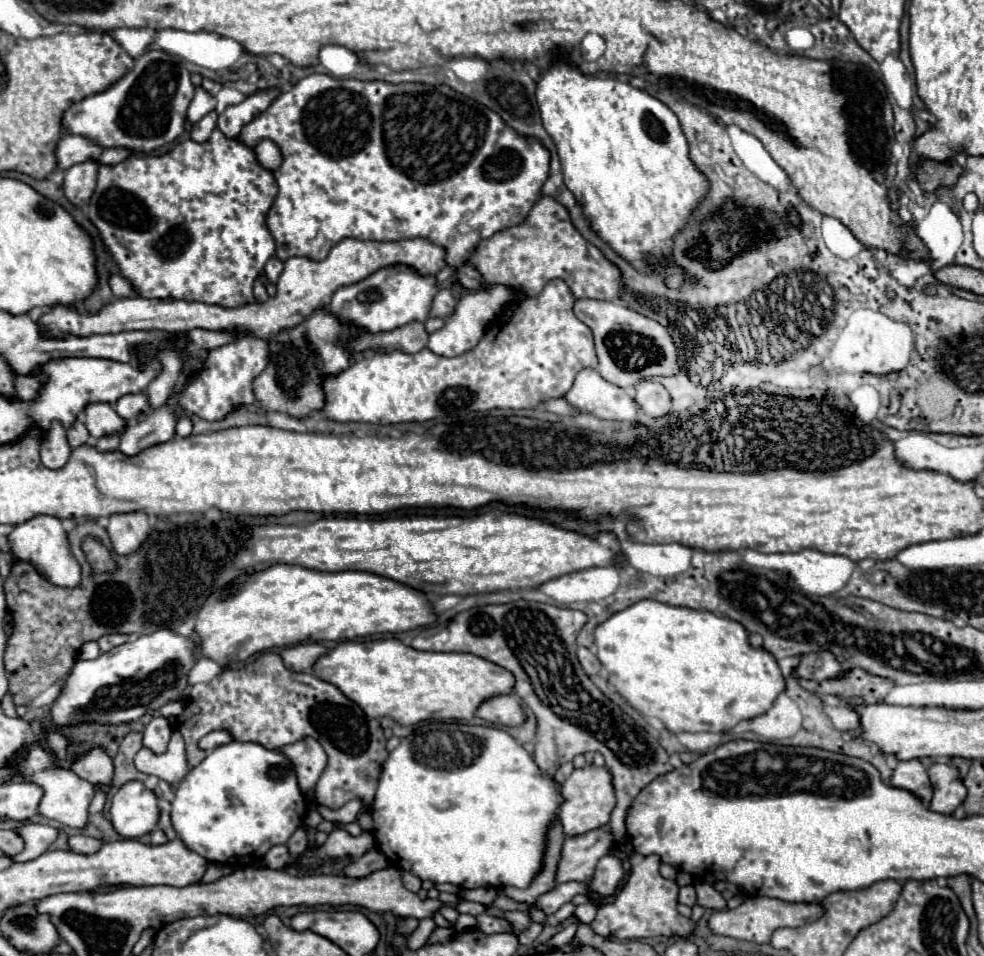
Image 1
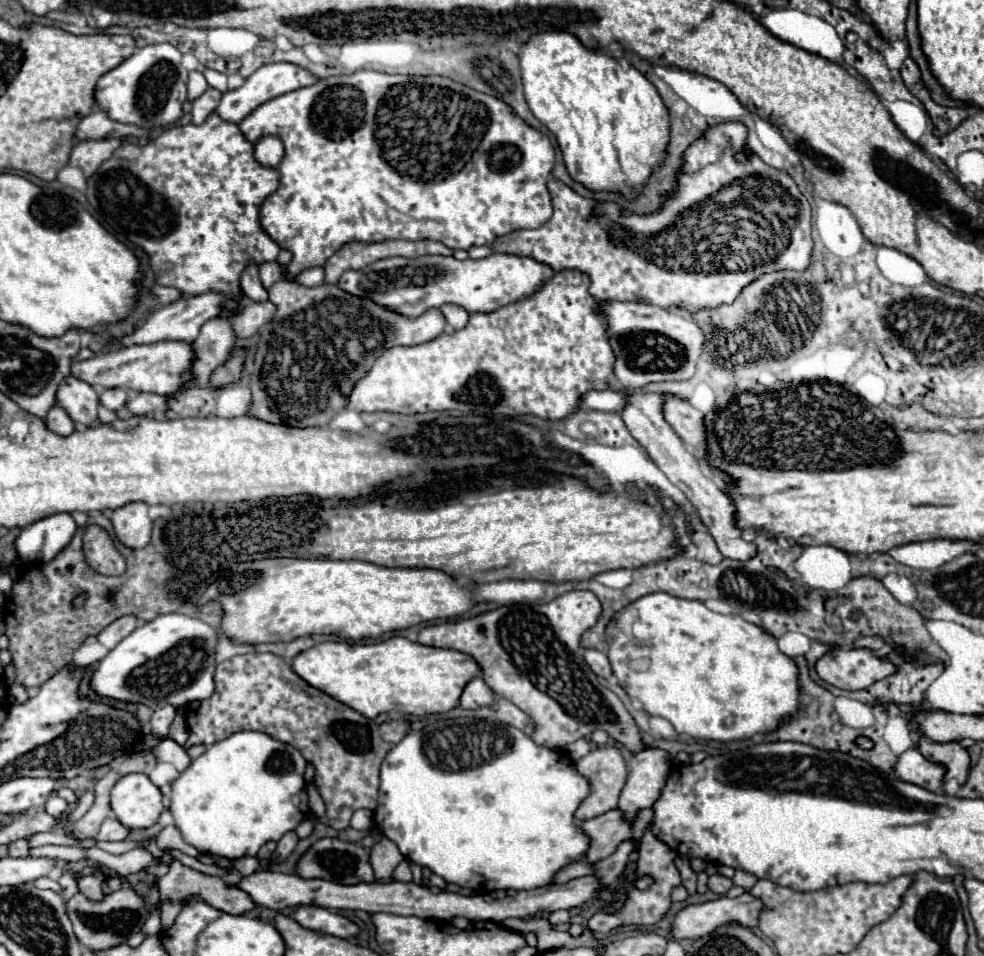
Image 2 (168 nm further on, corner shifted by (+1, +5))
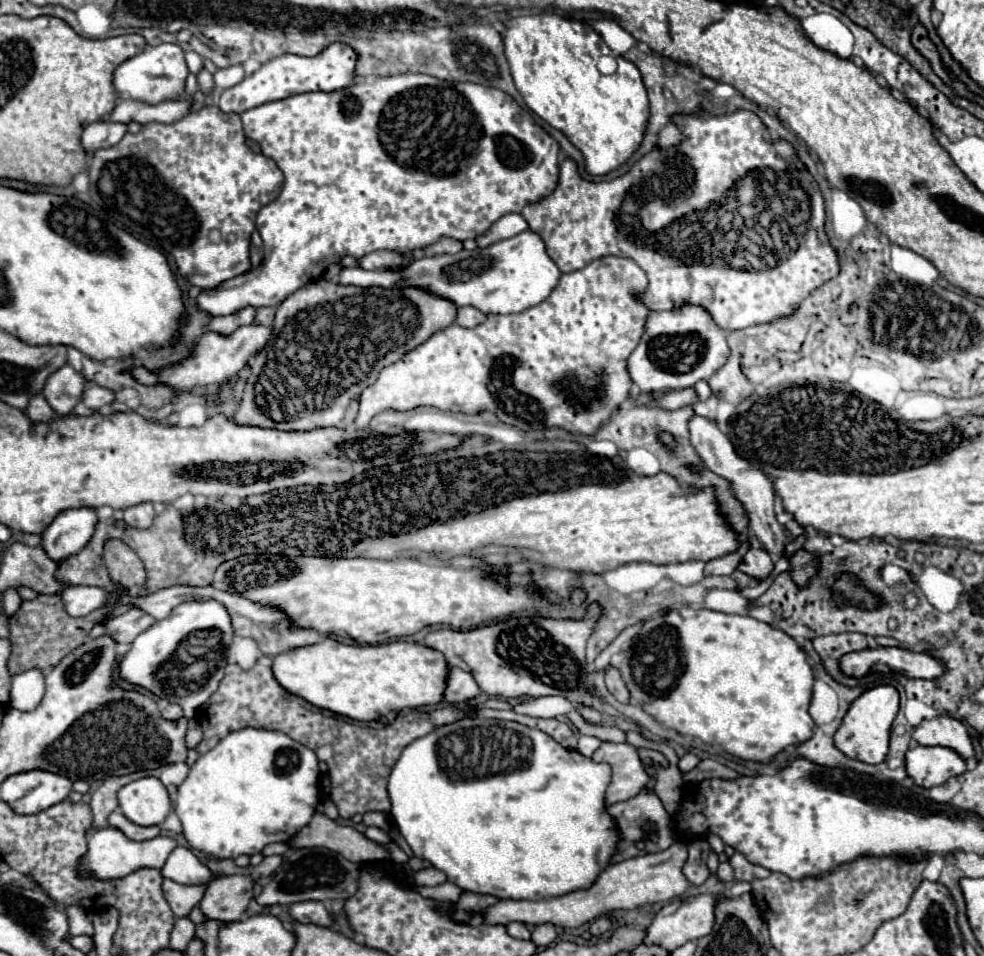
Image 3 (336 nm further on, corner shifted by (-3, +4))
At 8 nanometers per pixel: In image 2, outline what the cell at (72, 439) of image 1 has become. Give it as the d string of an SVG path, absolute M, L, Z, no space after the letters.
M55 405L49 415L47 415L47 429L61 435L61 437L69 437L75 431L75 423L69 419L67 411L61 405Z

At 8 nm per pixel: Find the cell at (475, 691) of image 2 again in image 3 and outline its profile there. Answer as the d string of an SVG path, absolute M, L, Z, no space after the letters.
M449 666L445 692L443 692L445 702L449 702L449 704L465 704L467 700L475 698L479 692L481 690L477 688L477 682L473 680L473 676L469 676L469 672Z

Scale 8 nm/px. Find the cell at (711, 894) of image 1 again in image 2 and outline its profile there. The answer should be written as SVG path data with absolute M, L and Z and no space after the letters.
M713 873L711 877L709 877L709 881L707 881L707 887L713 891L713 893L717 893L717 895L725 895L729 889L731 889L731 879L727 879L727 877L721 877L721 875L717 875L717 873Z

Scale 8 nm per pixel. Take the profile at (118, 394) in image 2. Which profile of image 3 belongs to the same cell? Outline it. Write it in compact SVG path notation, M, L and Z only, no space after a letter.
M91 386L89 390L83 392L83 404L91 410L99 410L101 406L107 406L115 400L115 392L101 388L101 386Z

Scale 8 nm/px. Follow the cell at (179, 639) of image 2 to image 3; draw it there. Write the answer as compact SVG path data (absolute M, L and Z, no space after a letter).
M189 600L173 608L173 612L141 632L131 650L119 662L121 678L151 690L159 698L179 704L187 718L209 700L217 690L225 672L223 632L233 632L227 608L217 600Z

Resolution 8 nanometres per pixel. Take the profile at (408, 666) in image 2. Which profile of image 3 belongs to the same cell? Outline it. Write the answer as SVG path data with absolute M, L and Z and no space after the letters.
M333 638L305 648L291 648L273 658L275 680L309 704L353 720L377 720L393 710L431 706L443 700L449 664L441 652L413 642L349 646Z

